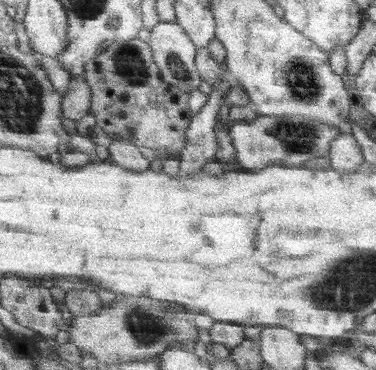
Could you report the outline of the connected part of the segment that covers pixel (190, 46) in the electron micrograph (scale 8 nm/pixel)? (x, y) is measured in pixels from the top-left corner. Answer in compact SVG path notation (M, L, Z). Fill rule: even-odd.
M161 22L151 31L150 43L165 82L188 94L205 86L197 68L199 48L180 23Z

